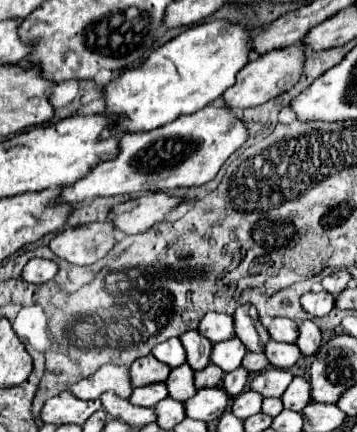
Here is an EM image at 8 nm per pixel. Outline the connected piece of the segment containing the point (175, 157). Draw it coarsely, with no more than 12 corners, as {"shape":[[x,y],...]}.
{"shape":[[226,106],[140,134],[62,198],[210,182],[248,140]]}

